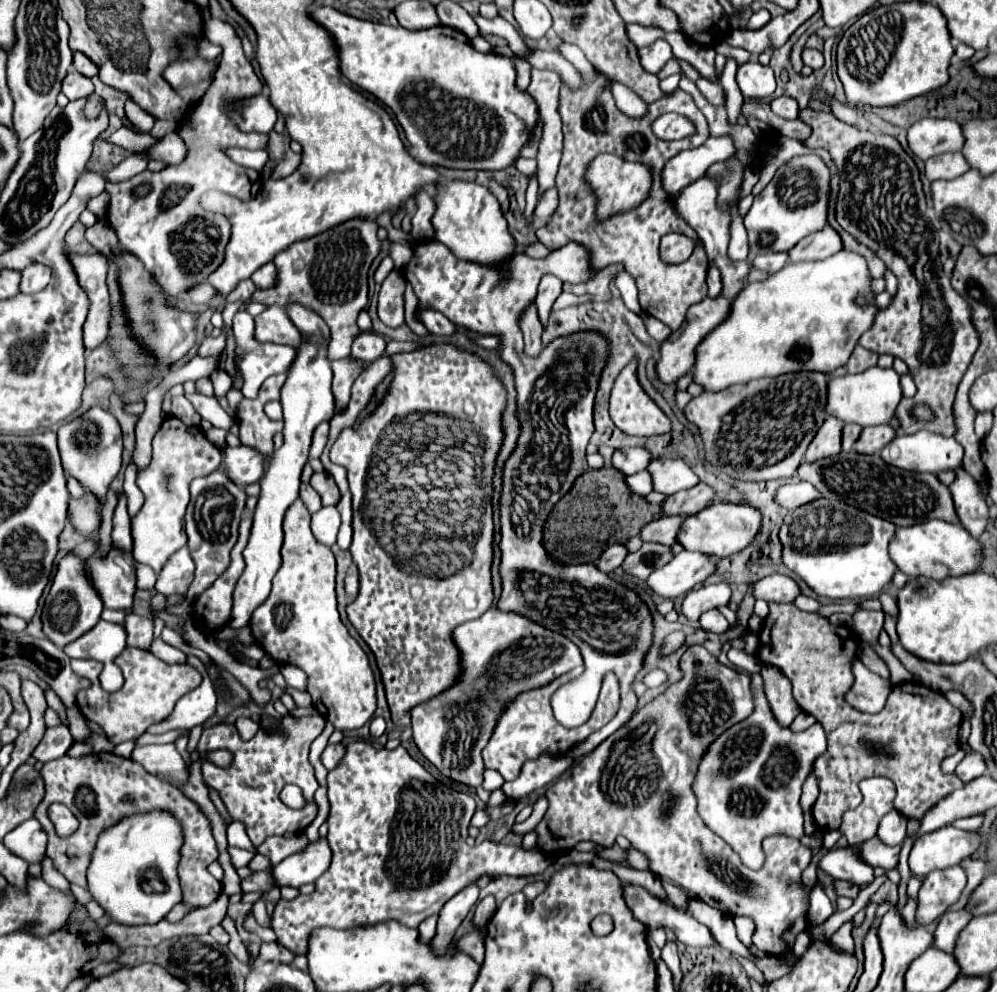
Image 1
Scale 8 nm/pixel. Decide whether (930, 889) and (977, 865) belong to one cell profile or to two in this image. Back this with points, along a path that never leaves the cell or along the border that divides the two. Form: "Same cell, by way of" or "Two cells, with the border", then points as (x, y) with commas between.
Two cells, with the border (948, 911), (952, 905), (959, 901), (967, 885), (966, 871), (961, 865)

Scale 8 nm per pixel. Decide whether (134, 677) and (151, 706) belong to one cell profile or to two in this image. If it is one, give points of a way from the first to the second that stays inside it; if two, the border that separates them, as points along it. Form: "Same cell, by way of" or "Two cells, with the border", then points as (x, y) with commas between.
Same cell, by way of (142, 691)

